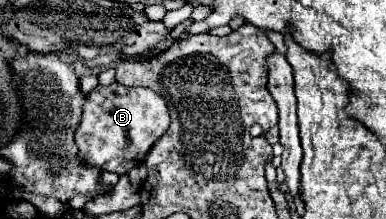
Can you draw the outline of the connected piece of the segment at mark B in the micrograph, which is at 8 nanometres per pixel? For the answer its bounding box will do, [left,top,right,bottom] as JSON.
[76,82,170,174]

